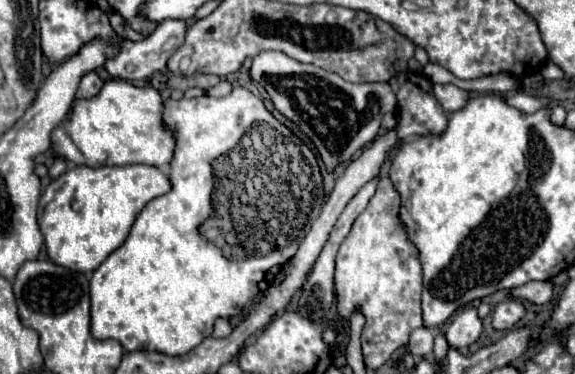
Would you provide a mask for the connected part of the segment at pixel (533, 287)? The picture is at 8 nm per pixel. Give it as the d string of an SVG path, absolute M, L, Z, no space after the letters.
M532 281L532 283L526 283L526 285L522 285L522 287L512 289L512 295L518 297L518 299L528 299L528 301L534 303L534 305L544 305L544 303L548 303L548 301L552 299L552 295L546 295L546 293L540 291L540 289L552 289L552 283L550 283L550 281L544 281L544 283Z

